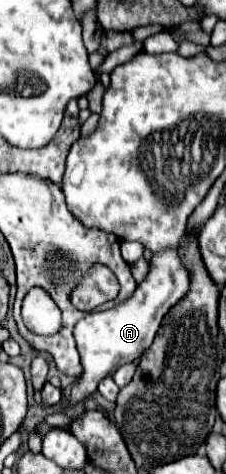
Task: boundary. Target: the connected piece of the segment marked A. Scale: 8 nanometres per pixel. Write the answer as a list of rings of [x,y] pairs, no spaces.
[[[167,247],[153,253],[147,277],[137,285],[135,293],[129,299],[121,301],[111,309],[87,313],[87,317],[83,317],[73,331],[77,341],[77,351],[81,355],[83,373],[77,379],[77,383],[71,385],[69,403],[75,405],[91,397],[105,375],[113,375],[115,369],[119,369],[121,365],[141,357],[143,351],[153,343],[161,319],[167,315],[171,305],[175,305],[189,293],[189,285],[191,285],[189,271],[183,263],[183,257],[179,255],[179,247]]]

